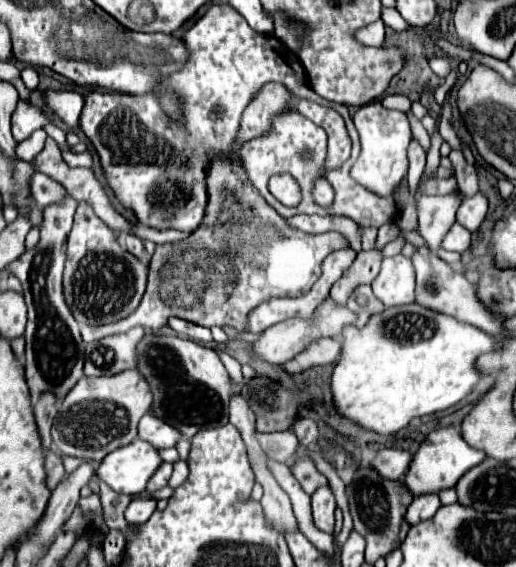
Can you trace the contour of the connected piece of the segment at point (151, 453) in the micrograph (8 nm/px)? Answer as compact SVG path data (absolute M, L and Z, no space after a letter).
M136 438L130 442L130 446L122 446L110 452L100 462L96 478L108 484L114 492L134 496L146 490L146 482L160 464L162 458L158 456L158 450Z

